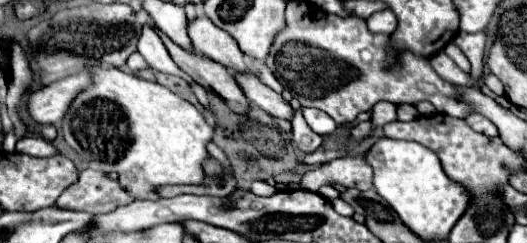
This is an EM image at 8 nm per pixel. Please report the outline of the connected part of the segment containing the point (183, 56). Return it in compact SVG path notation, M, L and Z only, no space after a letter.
M154 27L154 31L160 35L160 39L166 45L174 63L182 71L186 71L198 85L202 85L206 91L212 91L212 93L220 95L234 113L244 115L248 111L248 99L244 97L242 89L238 87L236 79L232 77L232 73L226 67L208 59L206 55L182 49L180 45L172 43L172 39L168 41L166 35L158 27Z

